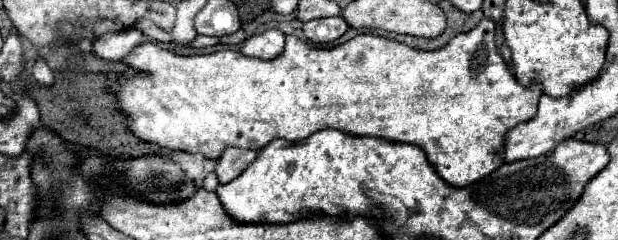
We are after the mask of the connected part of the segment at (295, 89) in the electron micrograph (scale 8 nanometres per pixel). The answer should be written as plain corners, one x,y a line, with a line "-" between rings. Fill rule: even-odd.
484,19
480,21
474,29
470,29
468,33
460,33
456,35
448,45
436,49
436,51
422,51
422,49
414,49
414,47
408,47
404,43
398,43
398,41
392,41
392,39
386,39
386,37
380,37
380,35
372,35
372,33
362,33
362,35
356,35
354,39
342,43
342,45
336,45
336,47
312,47
304,41
300,41
298,37
294,35
286,35
286,45
284,45
284,51
272,59
272,61
262,61
262,59
256,59
256,57
246,57
242,55
238,49
222,49
222,51
216,51
216,53
210,53
210,55
192,55
192,57
180,57
164,47
158,47
150,41
138,45
128,57
124,57
122,61
132,65
138,75
134,79
128,79
128,81
122,81
118,85
112,87
112,91
116,93
116,99
122,107
122,111
130,117
130,129
136,133
136,137
144,139
144,141
150,141
150,143
156,143
164,149
182,149
182,151
188,151
188,153
202,153
210,159
218,159
222,149
234,145
234,147
240,147
240,149
254,149
254,151
260,151
266,143
270,143
272,139
286,139
286,141
302,141
306,137
310,137
312,133
320,131
320,129
340,129
344,133
350,133
350,135
376,135
376,137
384,137
388,141
402,141
402,143
414,143
418,147
422,147
430,159
430,163
436,167
436,171
440,173
440,177
454,185
454,187
466,187
486,175
490,175
494,169
498,169
504,161
504,151
506,151
506,145
504,145
504,139
506,139
506,133
516,127
518,123
524,123
528,119
532,119
536,115
536,107
538,107
538,99
542,95
542,87
540,83
532,83
532,85
520,85
514,77
514,73
510,71
510,67
504,63
504,59
496,53
492,55
492,51
498,51
496,49
496,41
494,41
494,21
492,19

